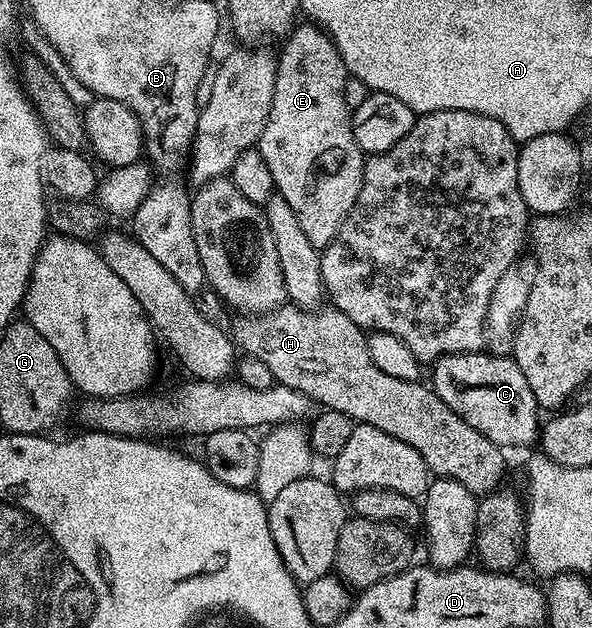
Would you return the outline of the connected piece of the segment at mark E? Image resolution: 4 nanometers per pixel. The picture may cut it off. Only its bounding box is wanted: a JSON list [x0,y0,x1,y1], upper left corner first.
[256,22,364,250]

